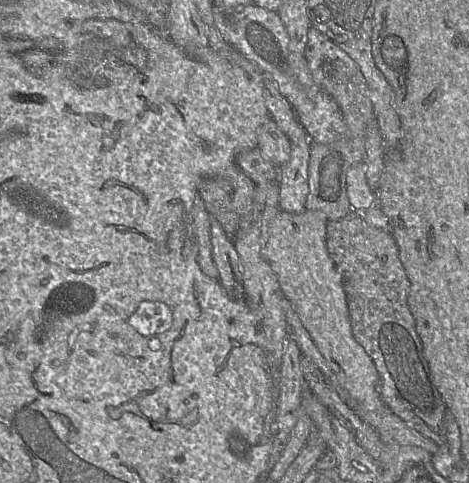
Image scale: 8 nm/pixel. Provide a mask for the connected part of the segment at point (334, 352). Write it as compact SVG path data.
M281 209L269 225L262 256L278 278L282 293L295 309L301 323L308 331L318 350L337 376L340 385L363 408L376 414L390 410L379 393L379 374L373 360L356 341L352 333L346 293L340 273L337 271L326 246L327 216L318 210L305 209L300 214L291 214Z

